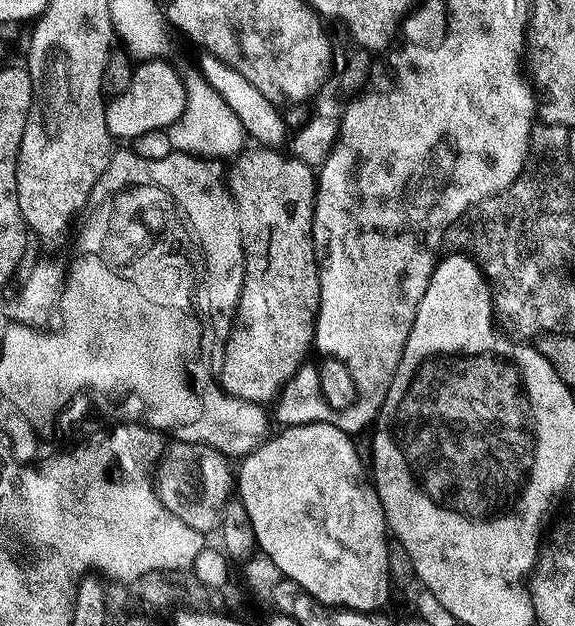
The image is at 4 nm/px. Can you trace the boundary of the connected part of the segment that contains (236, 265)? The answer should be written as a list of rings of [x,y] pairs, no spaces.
[[[117,150],[106,173],[94,185],[88,200],[98,200],[114,189],[118,182],[135,182],[137,180],[153,180],[156,186],[168,188],[184,207],[188,207],[187,226],[194,232],[198,251],[204,254],[204,271],[202,267],[202,307],[206,312],[206,323],[210,335],[217,343],[210,347],[213,360],[219,361],[224,355],[224,344],[232,332],[232,322],[236,319],[236,306],[242,293],[244,280],[244,250],[242,249],[242,233],[238,229],[238,213],[236,202],[228,192],[226,167],[223,162],[212,157],[173,153],[161,160],[146,160],[136,163],[136,155],[131,150]]]

